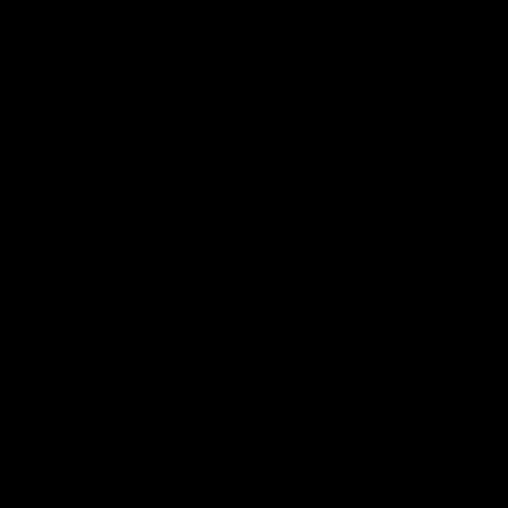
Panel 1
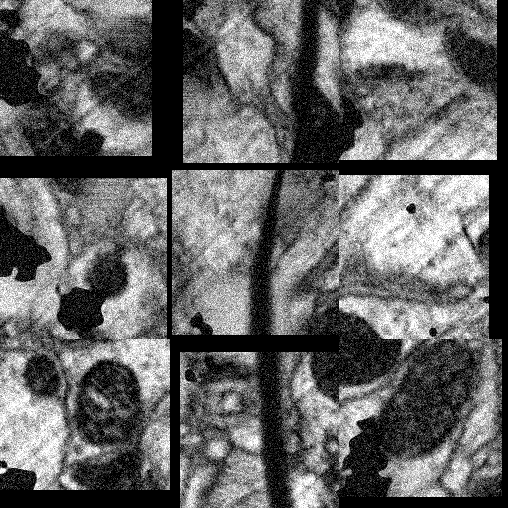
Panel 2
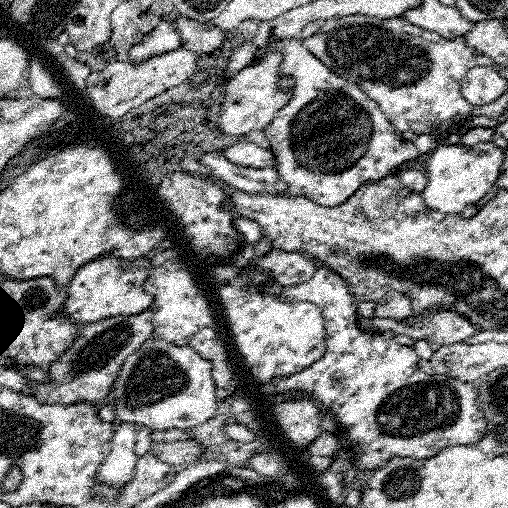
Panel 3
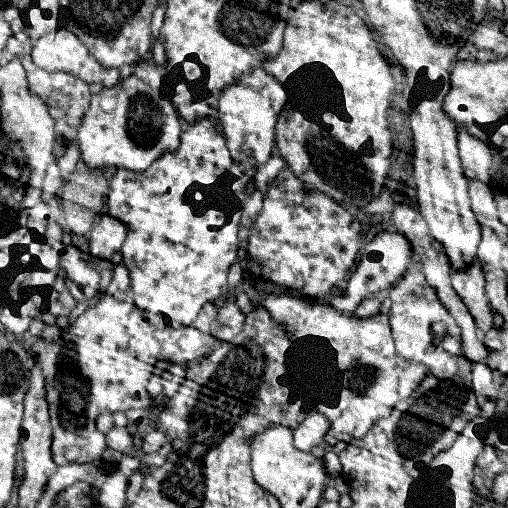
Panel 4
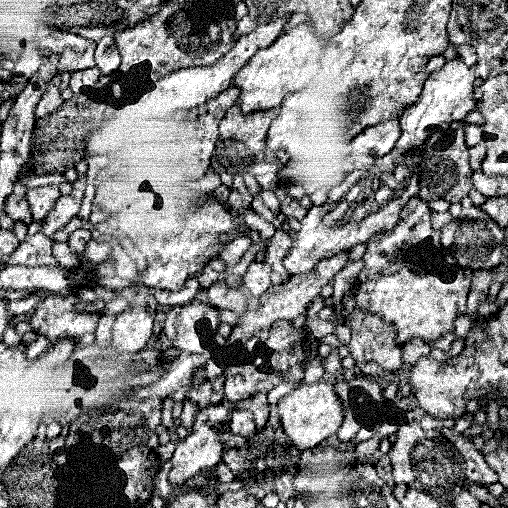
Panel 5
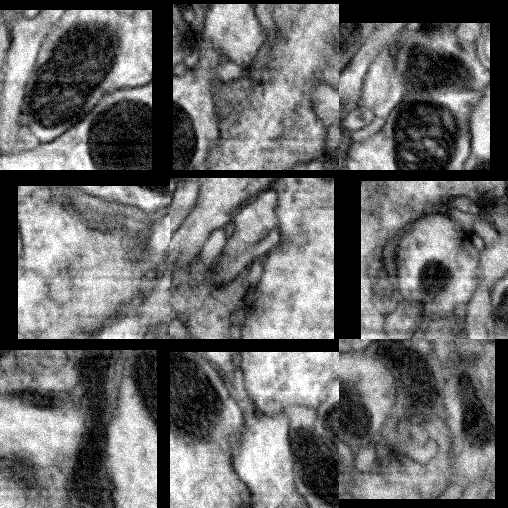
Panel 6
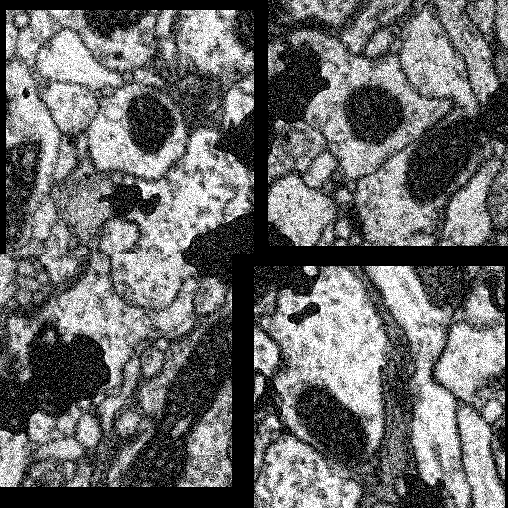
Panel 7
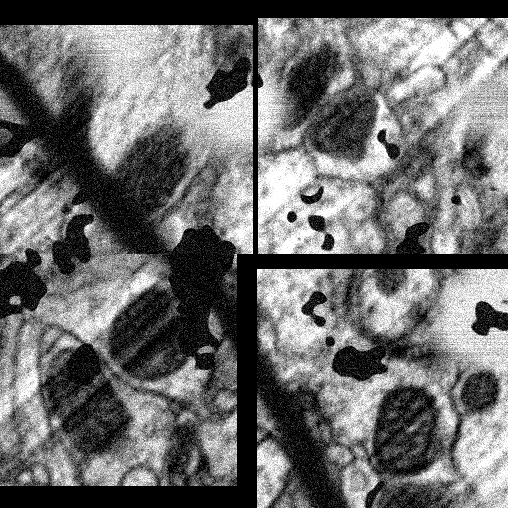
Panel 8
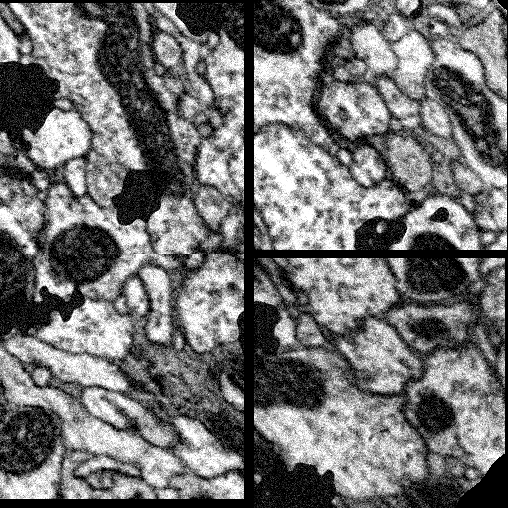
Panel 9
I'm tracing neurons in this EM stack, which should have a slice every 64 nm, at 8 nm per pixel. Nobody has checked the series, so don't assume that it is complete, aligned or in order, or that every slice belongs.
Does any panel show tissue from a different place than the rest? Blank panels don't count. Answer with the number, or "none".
5

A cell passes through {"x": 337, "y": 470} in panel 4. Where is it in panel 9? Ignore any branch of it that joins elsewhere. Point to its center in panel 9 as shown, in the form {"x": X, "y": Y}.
{"x": 40, "y": 180}

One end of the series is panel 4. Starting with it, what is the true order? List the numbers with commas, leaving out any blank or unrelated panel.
4, 7, 9, 3, 8, 6, 2

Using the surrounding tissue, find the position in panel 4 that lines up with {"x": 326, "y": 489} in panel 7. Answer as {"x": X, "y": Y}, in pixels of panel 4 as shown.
{"x": 329, "y": 223}

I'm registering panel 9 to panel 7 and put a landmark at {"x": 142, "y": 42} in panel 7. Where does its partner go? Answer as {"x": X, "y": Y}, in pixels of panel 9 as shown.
{"x": 495, "y": 311}

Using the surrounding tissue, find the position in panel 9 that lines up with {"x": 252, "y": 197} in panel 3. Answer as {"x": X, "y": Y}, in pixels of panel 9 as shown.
{"x": 172, "y": 271}

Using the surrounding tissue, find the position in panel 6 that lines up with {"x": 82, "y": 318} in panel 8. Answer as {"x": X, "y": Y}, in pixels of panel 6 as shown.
{"x": 57, "y": 156}

